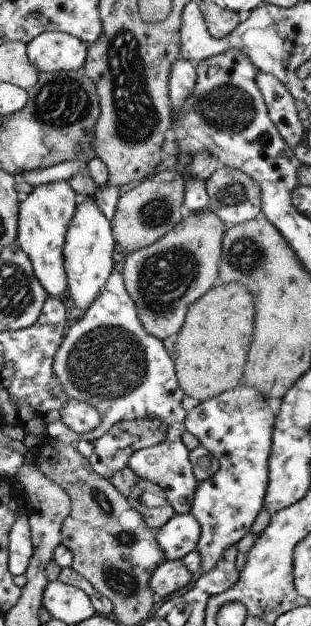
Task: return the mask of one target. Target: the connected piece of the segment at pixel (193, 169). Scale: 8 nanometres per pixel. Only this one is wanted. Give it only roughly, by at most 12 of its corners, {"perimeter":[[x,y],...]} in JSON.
{"perimeter":[[199,153],[172,181],[153,177],[119,197],[120,255],[154,245],[186,218],[188,177],[222,164]]}

